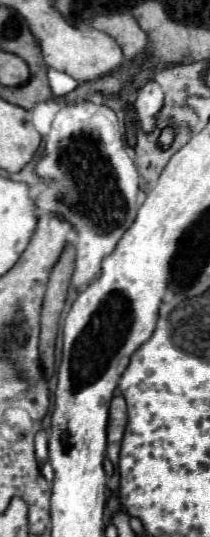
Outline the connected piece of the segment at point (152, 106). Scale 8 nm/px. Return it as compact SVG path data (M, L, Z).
M152 79L148 81L136 97L136 111L138 111L138 119L144 127L144 131L152 131L154 129L154 115L158 113L158 109L164 103L164 93L162 87Z

